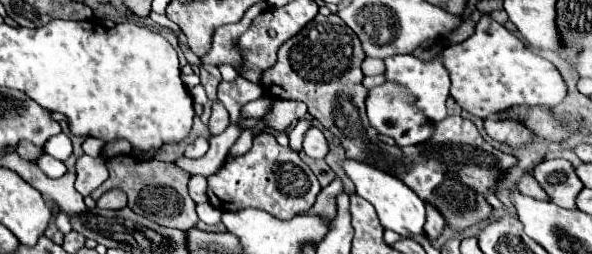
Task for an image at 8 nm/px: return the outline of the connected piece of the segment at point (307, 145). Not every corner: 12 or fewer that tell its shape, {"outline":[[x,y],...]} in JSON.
{"outline":[[319,129],[305,135],[303,151],[313,159],[325,159],[329,141]]}

